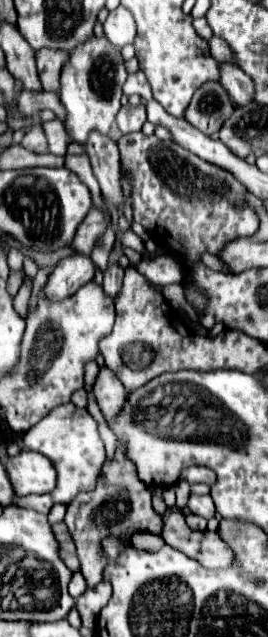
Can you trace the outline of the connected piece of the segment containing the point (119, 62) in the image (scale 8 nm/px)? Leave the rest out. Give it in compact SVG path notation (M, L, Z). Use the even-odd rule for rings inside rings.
M92 34L90 40L76 46L66 66L62 66L62 82L60 82L60 98L66 106L66 132L72 140L86 144L86 138L92 130L100 134L108 134L114 126L114 118L120 110L122 84L126 80L124 58L118 46L114 46L106 38L98 38Z

